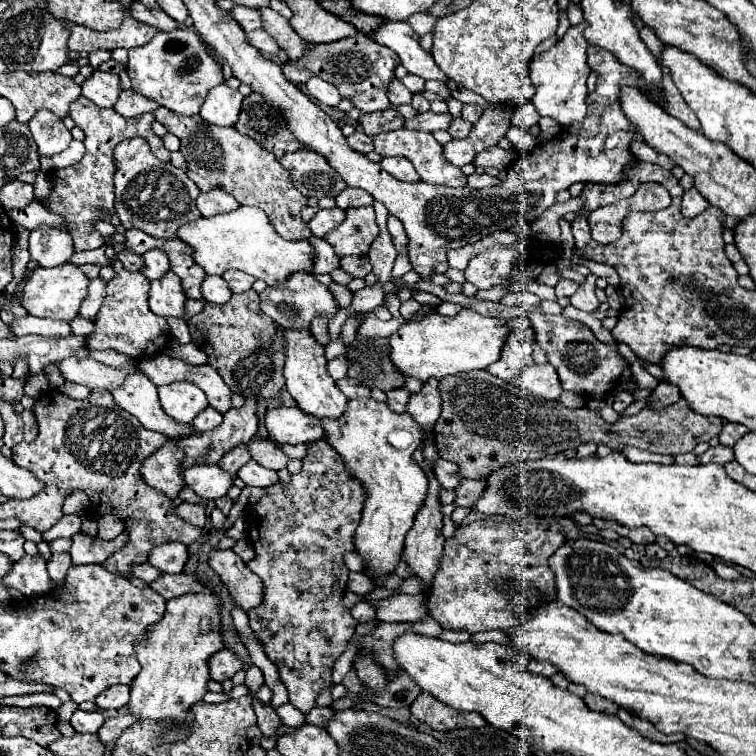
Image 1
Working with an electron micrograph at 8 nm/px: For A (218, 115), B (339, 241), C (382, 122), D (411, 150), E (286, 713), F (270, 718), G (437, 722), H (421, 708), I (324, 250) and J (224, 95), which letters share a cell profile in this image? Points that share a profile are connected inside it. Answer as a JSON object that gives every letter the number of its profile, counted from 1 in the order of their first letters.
{"A":1,"B":2,"C":3,"D":4,"E":5,"F":6,"G":7,"H":7,"I":8,"J":1}

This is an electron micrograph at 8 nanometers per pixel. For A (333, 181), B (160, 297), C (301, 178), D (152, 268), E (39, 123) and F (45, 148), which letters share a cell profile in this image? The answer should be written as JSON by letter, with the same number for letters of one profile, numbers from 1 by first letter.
{"A":1,"B":2,"C":1,"D":3,"E":4,"F":4}

